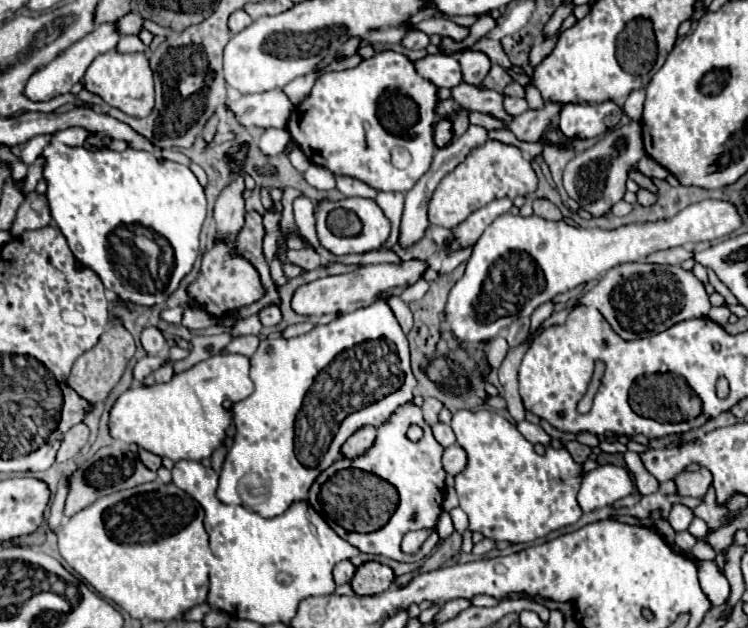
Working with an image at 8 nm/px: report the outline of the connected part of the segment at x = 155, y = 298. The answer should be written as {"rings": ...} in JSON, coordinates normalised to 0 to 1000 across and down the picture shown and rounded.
{"rings":[[[63,231],[55,244],[60,263],[57,263],[57,285],[63,288],[63,323],[66,323],[66,336],[71,352],[76,355],[79,368],[87,374],[92,396],[98,400],[100,412],[106,419],[111,419],[116,428],[122,428],[124,435],[130,435],[130,441],[135,444],[135,451],[140,454],[140,460],[146,460],[148,467],[154,467],[159,476],[189,486],[189,489],[205,489],[213,482],[221,482],[231,463],[237,463],[242,444],[255,435],[258,419],[266,406],[266,371],[269,371],[269,358],[274,352],[274,336],[277,336],[277,320],[274,320],[274,304],[266,295],[263,282],[255,275],[255,269],[250,263],[242,260],[231,260],[231,256],[221,256],[221,253],[210,253],[207,244],[202,240],[186,240],[186,237],[167,237],[167,240],[151,240],[151,237],[114,237],[114,234],[90,234],[90,231]]]}

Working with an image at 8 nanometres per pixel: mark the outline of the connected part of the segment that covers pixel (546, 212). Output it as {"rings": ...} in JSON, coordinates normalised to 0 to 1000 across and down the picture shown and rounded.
{"rings":[[[715,317],[713,320],[713,336],[726,346],[726,349],[734,349],[734,352],[750,352],[750,336],[731,317]]]}

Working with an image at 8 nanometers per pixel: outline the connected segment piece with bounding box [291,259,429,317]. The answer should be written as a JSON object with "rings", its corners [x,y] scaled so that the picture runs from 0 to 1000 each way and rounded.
{"rings":[[[566,412],[488,422],[464,438],[443,438],[400,457],[392,470],[389,486],[400,502],[413,502],[413,505],[429,505],[434,498],[469,498],[501,482],[504,476],[520,476],[525,470],[536,470],[547,454],[557,451],[566,441],[571,425],[574,419]]]}

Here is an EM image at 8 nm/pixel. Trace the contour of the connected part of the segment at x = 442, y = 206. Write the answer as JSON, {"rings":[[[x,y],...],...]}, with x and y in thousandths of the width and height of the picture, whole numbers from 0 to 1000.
{"rings":[[[651,225],[648,231],[630,240],[627,253],[622,253],[608,272],[598,275],[592,288],[584,295],[576,323],[574,323],[574,355],[590,358],[590,361],[611,361],[619,355],[632,336],[643,333],[646,326],[656,323],[667,314],[689,317],[691,311],[705,311],[715,304],[718,282],[705,253],[699,253],[699,244],[691,234],[672,231],[667,225]]]}

